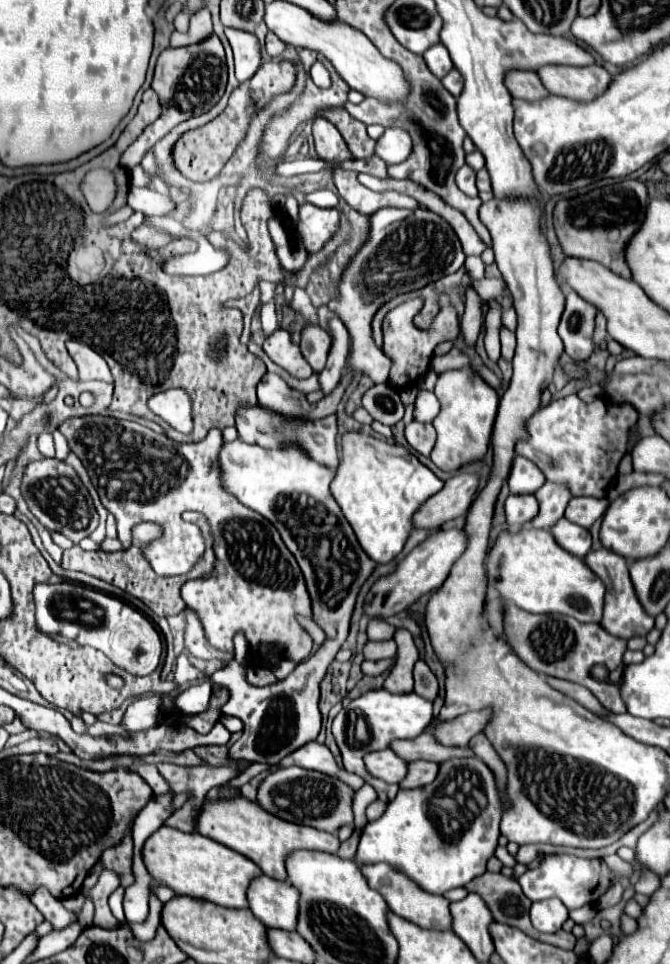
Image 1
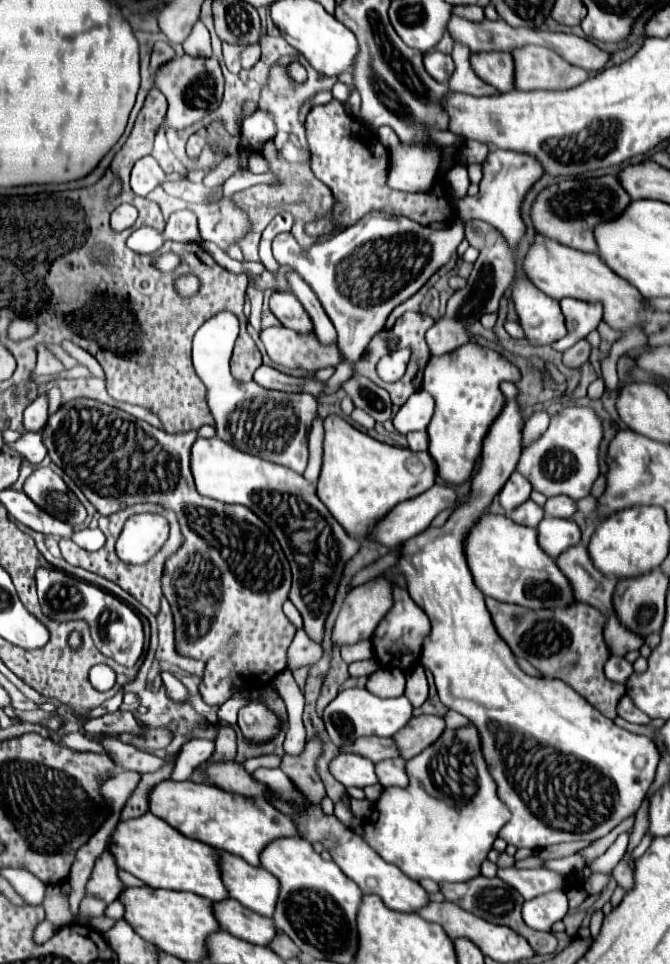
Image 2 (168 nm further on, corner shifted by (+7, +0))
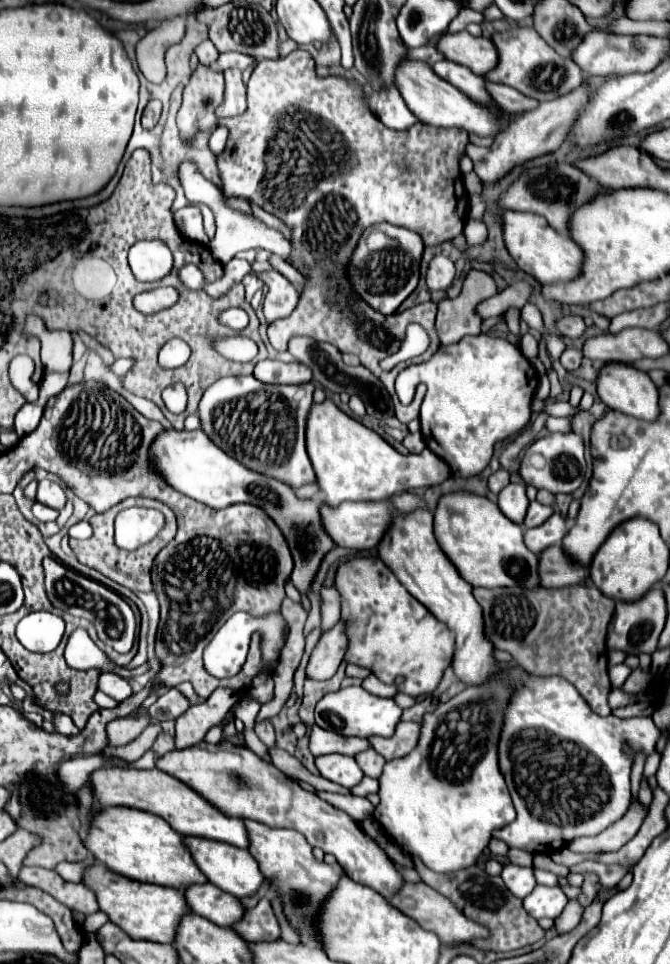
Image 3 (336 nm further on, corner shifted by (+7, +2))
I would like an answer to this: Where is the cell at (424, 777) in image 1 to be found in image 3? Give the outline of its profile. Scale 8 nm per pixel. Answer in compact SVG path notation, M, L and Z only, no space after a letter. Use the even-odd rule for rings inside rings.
M367 749L363 753L357 753L355 755L355 761L363 769L363 773L367 777L373 777L373 779L377 779L381 775L381 769L385 765L385 759L377 751L373 751L373 749Z

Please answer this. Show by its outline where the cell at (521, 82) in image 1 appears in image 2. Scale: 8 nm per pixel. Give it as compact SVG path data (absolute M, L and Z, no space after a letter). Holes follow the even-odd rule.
M479 53L471 55L471 65L475 73L489 85L493 85L497 91L507 93L515 89L515 67L511 53Z

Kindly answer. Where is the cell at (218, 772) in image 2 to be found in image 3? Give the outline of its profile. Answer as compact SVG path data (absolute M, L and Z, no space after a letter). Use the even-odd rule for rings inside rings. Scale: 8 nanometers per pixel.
M201 741L191 749L173 749L165 753L155 761L155 767L183 781L187 787L193 787L195 793L205 801L211 801L221 813L229 813L229 817L253 819L269 827L299 831L311 847L319 847L325 853L335 855L343 871L353 881L375 889L385 899L397 893L403 885L403 877L397 873L385 851L363 833L357 821L331 807L315 793L301 789L291 777L281 773L275 765L259 759L247 747L233 745L231 741L219 741L217 745Z

